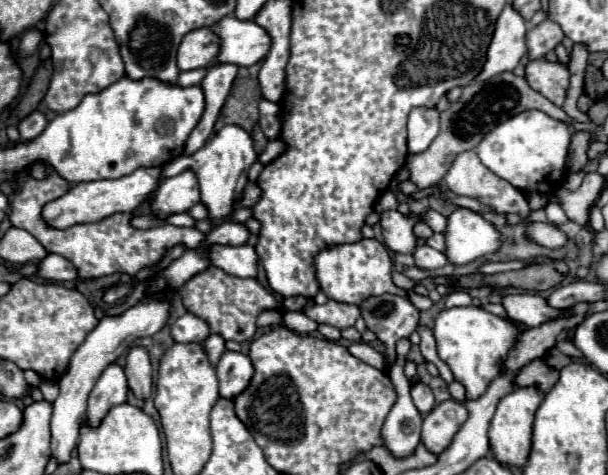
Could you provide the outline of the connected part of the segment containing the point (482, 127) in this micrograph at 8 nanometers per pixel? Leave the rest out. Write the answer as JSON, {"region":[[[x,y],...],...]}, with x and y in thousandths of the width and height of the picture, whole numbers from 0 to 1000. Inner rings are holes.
{"region":[[[824,154],[824,158],[814,158],[811,171],[775,175],[768,183],[762,183],[758,208],[752,217],[742,217],[738,229],[725,238],[725,276],[715,288],[715,297],[709,301],[709,309],[699,322],[686,322],[686,326],[676,322],[669,331],[669,352],[676,360],[676,381],[689,398],[699,398],[706,389],[722,385],[729,377],[732,360],[738,356],[738,347],[745,343],[745,331],[752,331],[752,322],[781,314],[798,280],[814,272],[821,259],[827,259],[827,255],[834,255],[834,251],[840,251],[840,246],[847,246],[860,234],[870,234],[870,229],[887,229],[910,251],[929,255],[946,276],[962,276],[962,272],[969,276],[972,272],[972,263],[942,255],[939,246],[929,242],[929,234],[923,225],[910,221],[906,213],[896,213],[896,204],[890,204],[890,196],[883,196],[870,183],[863,162],[854,162],[847,154]]]}

